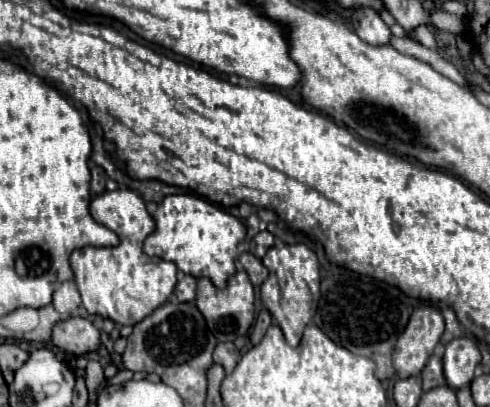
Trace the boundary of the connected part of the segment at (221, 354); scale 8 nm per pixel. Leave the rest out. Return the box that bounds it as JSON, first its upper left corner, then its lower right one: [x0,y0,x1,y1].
[214,342,240,374]

